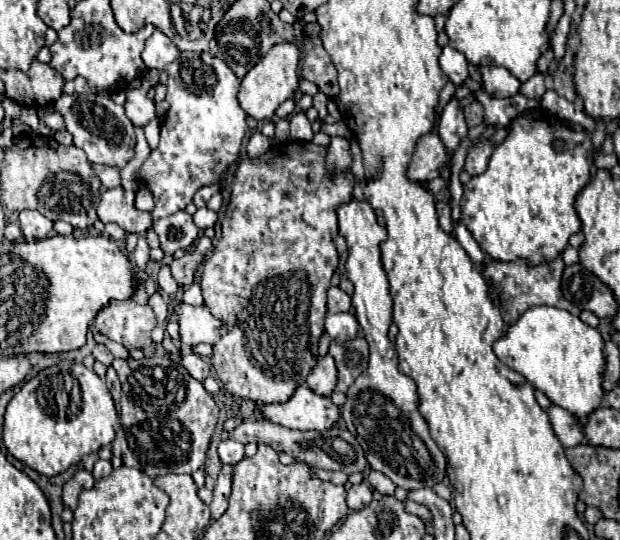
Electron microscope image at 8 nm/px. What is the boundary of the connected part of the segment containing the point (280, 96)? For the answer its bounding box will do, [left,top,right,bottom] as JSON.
[238,43,300,121]

